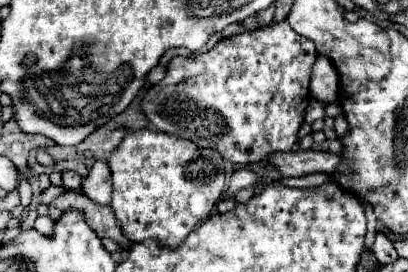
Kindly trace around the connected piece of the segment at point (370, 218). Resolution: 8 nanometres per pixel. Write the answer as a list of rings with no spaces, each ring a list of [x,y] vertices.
[[[360,199],[360,202],[363,204],[367,219],[367,233],[365,237],[365,247],[371,249],[375,240],[377,220],[370,204],[362,201],[362,199]]]

